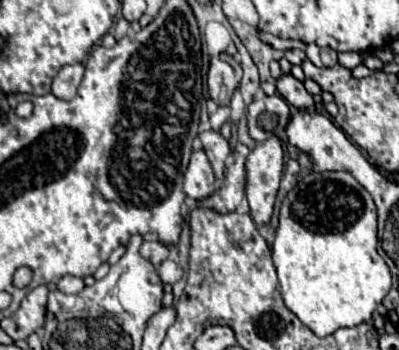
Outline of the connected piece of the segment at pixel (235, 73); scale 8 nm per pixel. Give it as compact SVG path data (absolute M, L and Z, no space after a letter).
M219 53L211 57L209 75L207 75L207 89L211 99L217 105L229 105L233 91L241 81L243 69L241 65L227 53Z

